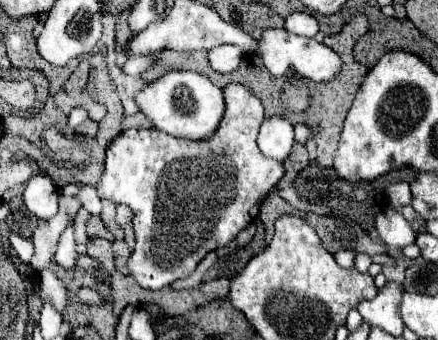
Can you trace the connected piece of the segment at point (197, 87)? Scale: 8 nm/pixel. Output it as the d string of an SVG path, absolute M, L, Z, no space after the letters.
M166 72L162 78L140 90L136 102L154 122L154 128L186 140L210 138L224 116L224 92L198 72Z

